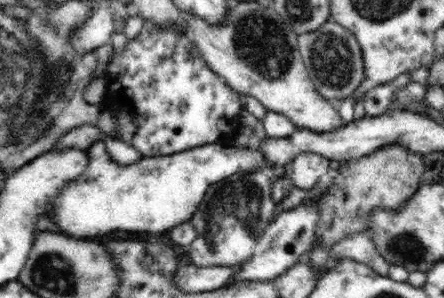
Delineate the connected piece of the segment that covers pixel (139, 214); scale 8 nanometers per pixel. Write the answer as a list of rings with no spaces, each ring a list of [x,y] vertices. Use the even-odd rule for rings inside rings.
[[[99,138],[88,150],[90,154],[87,170],[79,180],[68,182],[61,190],[61,194],[54,198],[52,204],[52,221],[69,238],[95,241],[95,238],[105,238],[113,232],[125,232],[127,234],[161,234],[171,230],[173,226],[179,226],[187,222],[197,212],[203,196],[216,182],[229,178],[235,172],[255,172],[257,168],[270,166],[269,161],[263,157],[252,143],[245,146],[229,145],[224,147],[220,144],[204,144],[183,152],[159,156],[159,158],[143,157],[139,162],[131,166],[119,166],[111,161],[106,150],[104,140]]]

